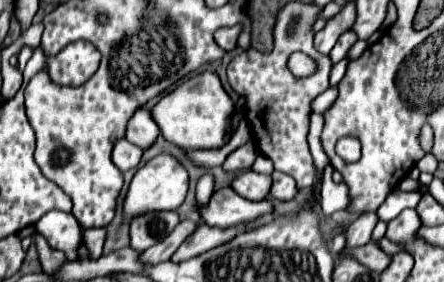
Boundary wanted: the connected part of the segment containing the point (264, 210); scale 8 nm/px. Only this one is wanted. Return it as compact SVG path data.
M220 188L216 190L206 206L198 204L198 214L208 226L218 226L218 228L228 228L238 222L250 222L262 214L270 214L272 204L262 200L262 202L252 202L242 196L238 196L232 188Z

